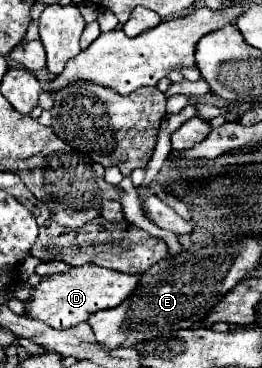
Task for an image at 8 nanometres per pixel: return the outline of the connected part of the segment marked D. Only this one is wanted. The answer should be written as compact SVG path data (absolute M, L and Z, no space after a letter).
M82 265L62 275L42 277L40 283L34 285L34 291L30 293L28 301L24 303L24 315L44 321L52 329L70 329L78 323L86 323L88 317L96 311L120 305L134 291L136 283L136 275L126 275L96 265Z

